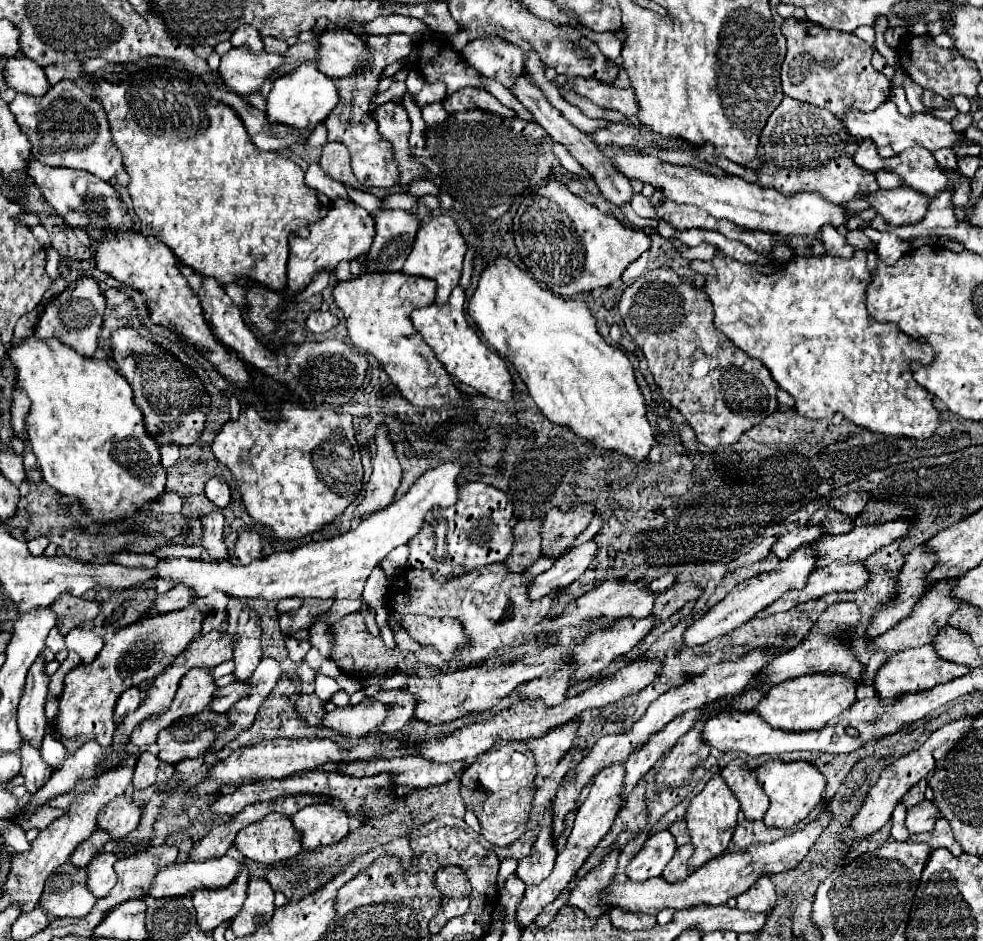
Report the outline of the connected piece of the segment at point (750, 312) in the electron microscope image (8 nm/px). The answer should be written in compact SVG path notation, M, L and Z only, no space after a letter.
M717 249L711 265L715 267L715 275L707 275L703 289L713 301L715 327L771 371L775 383L795 399L799 415L825 419L841 411L845 419L863 425L873 433L893 437L905 435L915 439L927 439L935 433L941 415L933 407L929 393L913 379L909 369L911 361L921 361L923 365L931 363L933 349L915 337L911 345L911 337L899 331L897 325L877 323L869 317L865 309L865 287L871 283L871 275L867 271L867 249L855 249L849 259L829 255L793 255L767 279L765 273L757 271L757 263L743 265L727 257L721 249Z

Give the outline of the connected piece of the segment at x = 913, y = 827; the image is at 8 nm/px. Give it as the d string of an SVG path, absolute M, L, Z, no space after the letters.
M925 799L919 805L913 805L911 809L907 809L905 827L909 829L909 833L925 833L933 829L937 817L941 817L939 809L931 801Z

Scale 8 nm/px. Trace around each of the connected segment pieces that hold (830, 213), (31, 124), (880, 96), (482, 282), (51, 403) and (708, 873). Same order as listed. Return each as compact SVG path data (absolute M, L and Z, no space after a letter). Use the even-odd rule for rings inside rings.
M617 155L611 161L627 179L639 179L661 189L665 199L695 205L717 219L727 219L745 229L761 229L781 235L805 235L817 233L827 223L839 227L849 221L845 207L827 203L817 193L793 193L791 197L783 197L783 193L775 193L775 189L763 189L759 185L747 183L741 177L729 175L725 179L717 179L695 167L671 165L653 155Z
M59 81L43 97L19 93L9 103L21 131L31 141L33 159L49 167L73 167L97 175L103 181L113 181L123 171L121 153L111 141L109 121L99 99L89 97L75 81ZM77 133L77 135L73 135Z
M793 17L783 21L781 33L787 39L787 55L781 65L781 85L787 97L823 107L835 115L843 113L847 105L861 111L873 111L889 99L891 81L873 69L873 49L853 33L841 33Z
M499 255L489 263L481 275L475 293L469 299L469 317L479 327L483 339L501 355L511 359L521 379L525 381L529 395L537 403L539 411L557 425L571 427L579 437L591 441L599 451L617 449L635 461L643 461L649 455L653 443L653 429L645 415L645 399L635 383L633 365L623 349L611 347L597 331L595 317L585 301L563 299L537 285L537 281L523 269L519 269L507 255Z
M33 335L23 339L21 343L15 343L7 349L7 357L9 361L13 363L15 371L17 371L17 383L15 383L15 389L21 389L27 393L27 397L31 399L31 409L25 417L25 429L27 429L27 435L29 435L29 441L31 441L31 447L33 447L33 453L37 457L37 463L39 463L39 469L41 469L41 477L53 487L57 489L59 493L63 495L69 495L69 497L75 497L79 503L83 503L83 507L93 515L95 521L101 521L101 523L107 523L107 521L117 521L117 519L125 519L125 517L131 517L137 509L143 509L145 503L151 503L151 501L157 501L157 497L165 491L165 469L161 467L159 463L159 445L147 435L145 431L145 425L143 425L143 413L139 411L139 407L133 403L133 391L131 391L131 385L127 383L127 379L123 375L119 375L107 361L101 361L101 359L95 359L95 357L83 357L79 353L75 353L71 347L63 345L59 339L55 337L49 337L47 341L39 341L35 339Z
M823 813L821 819L811 821L807 827L803 827L791 835L785 835L783 839L779 839L775 843L751 845L745 853L725 853L721 857L715 857L713 861L699 867L683 881L669 883L669 881L663 881L663 877L651 877L647 881L627 881L627 883L611 885L605 893L605 901L609 903L609 907L619 905L627 911L649 913L649 915L657 915L665 907L685 909L685 907L693 907L699 903L723 905L723 903L727 903L727 899L737 897L743 891L747 891L761 875L781 873L781 871L793 869L807 855L807 851L817 841L819 833L823 831L823 827L827 823L829 823L829 813Z

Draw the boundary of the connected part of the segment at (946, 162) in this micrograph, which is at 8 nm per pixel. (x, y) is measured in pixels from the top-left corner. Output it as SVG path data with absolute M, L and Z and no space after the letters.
M937 149L933 153L933 157L937 159L937 163L943 169L957 169L957 157L955 157L955 151L953 149Z

